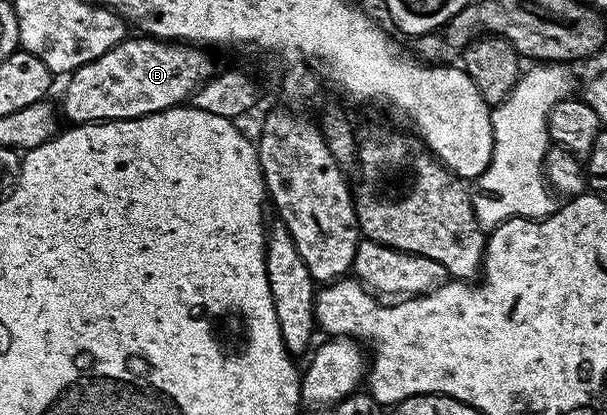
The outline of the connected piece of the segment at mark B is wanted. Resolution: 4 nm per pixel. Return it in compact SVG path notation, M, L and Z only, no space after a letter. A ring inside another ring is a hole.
M141 35L139 39L140 40L132 40L132 38L125 38L118 46L106 50L106 54L102 54L102 58L94 58L94 62L86 62L86 66L82 66L77 72L73 72L67 77L68 85L64 88L64 108L62 104L63 119L65 116L68 122L72 124L95 124L102 120L129 120L130 118L138 118L146 114L161 112L167 108L183 105L185 101L191 97L192 93L197 92L197 90L214 74L211 58L204 53L205 49L203 47L197 46L195 43L177 42L175 40L158 40L154 36L146 35Z

